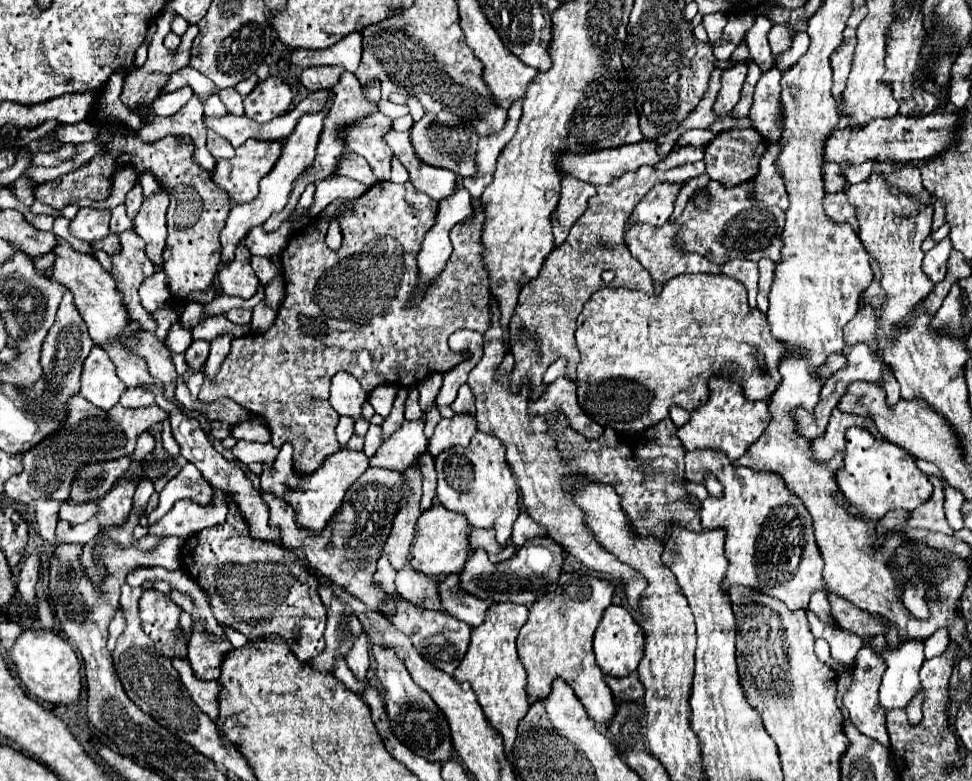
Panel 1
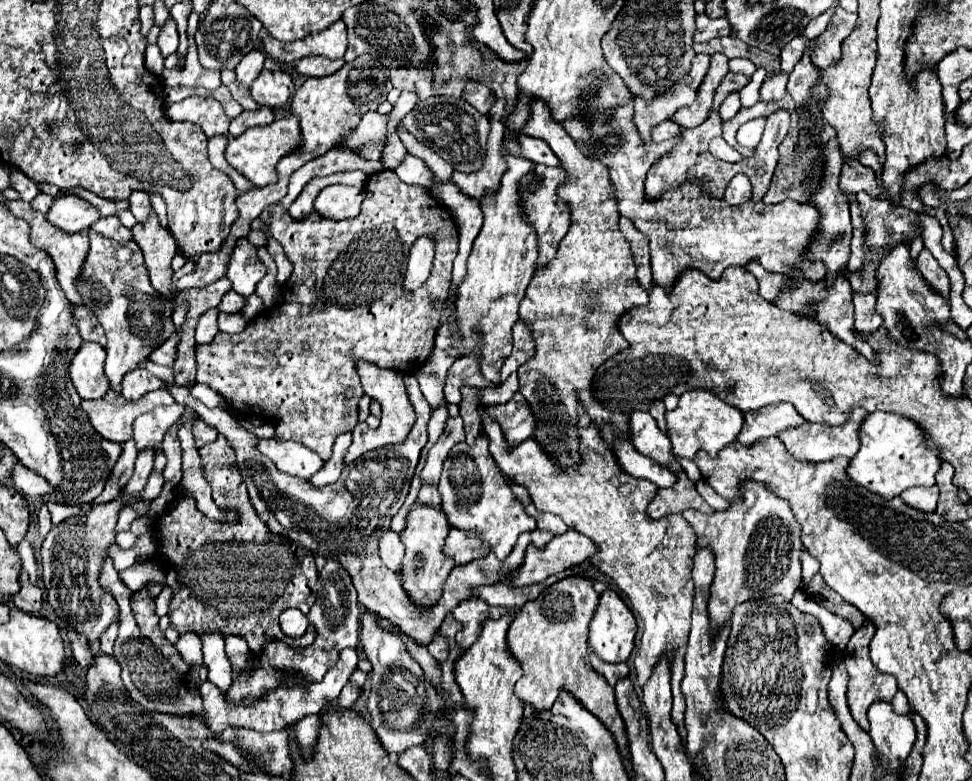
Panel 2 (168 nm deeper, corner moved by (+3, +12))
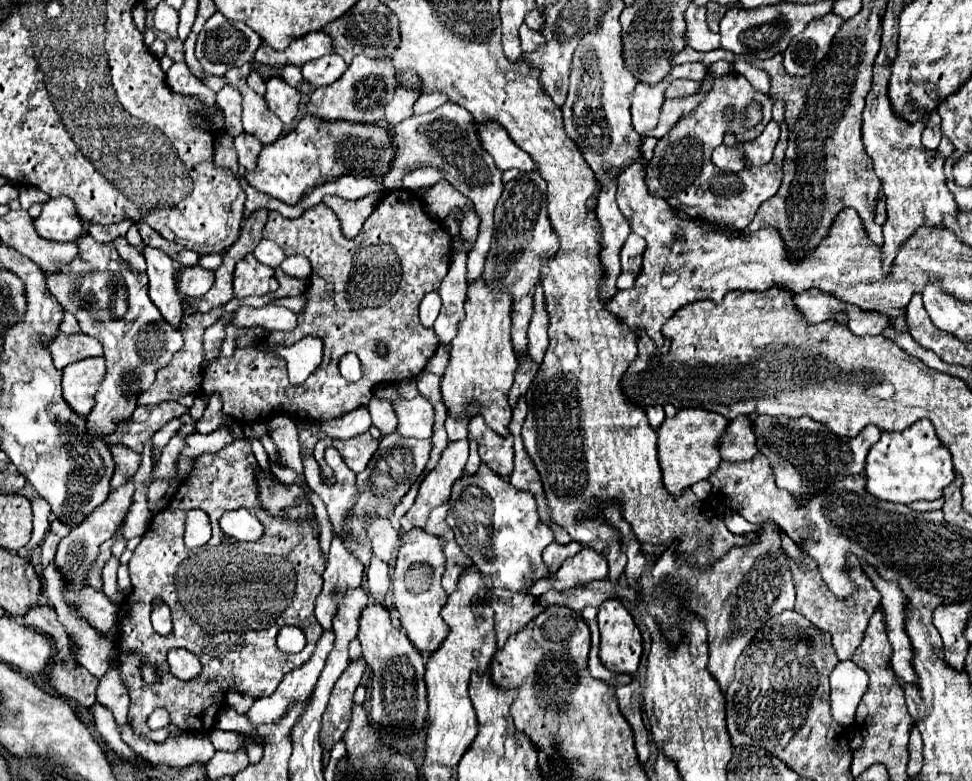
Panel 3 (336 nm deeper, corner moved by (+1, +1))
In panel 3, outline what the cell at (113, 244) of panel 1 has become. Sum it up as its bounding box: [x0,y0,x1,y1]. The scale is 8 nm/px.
[112,236,146,272]

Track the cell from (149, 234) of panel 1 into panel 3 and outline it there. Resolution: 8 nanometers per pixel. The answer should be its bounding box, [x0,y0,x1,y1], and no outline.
[140,244,182,328]

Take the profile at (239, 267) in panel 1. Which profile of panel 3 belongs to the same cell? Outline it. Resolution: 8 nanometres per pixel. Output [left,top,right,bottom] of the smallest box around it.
[234,254,278,296]

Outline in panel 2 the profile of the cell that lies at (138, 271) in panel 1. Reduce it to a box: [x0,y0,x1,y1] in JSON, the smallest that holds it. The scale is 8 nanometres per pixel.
[78,229,174,395]

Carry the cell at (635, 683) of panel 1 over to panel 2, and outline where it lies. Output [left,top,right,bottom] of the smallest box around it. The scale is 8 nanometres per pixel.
[590,653,630,685]

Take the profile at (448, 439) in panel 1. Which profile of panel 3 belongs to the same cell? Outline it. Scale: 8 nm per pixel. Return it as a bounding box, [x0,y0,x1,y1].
[406,440,468,528]

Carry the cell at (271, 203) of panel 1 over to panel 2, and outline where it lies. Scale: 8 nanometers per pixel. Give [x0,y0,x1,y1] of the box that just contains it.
[176,53,392,291]

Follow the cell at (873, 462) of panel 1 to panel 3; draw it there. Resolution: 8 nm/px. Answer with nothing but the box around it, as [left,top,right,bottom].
[866,420,954,504]

